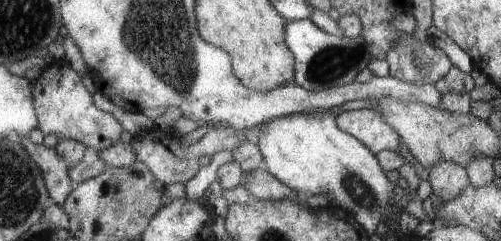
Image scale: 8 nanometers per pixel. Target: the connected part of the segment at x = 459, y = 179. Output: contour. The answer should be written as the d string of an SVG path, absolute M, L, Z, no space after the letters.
M451 161L433 163L427 172L432 193L441 197L443 201L457 197L470 184L466 169Z

